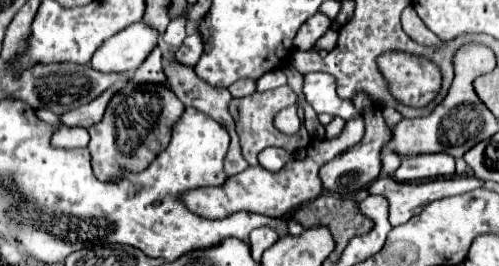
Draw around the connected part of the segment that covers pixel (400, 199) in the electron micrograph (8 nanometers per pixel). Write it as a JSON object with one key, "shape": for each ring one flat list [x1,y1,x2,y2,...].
{"shape":[[381,176,377,178,371,186,369,192,371,194,383,194,389,200,389,220,391,224,405,224,409,222,409,218,417,216,429,202,439,200,439,198,447,198,447,196,455,196,455,194,465,194,471,192,475,188,481,188,483,180,475,178,475,176,453,176,453,178,439,178,439,180,429,180,429,182,397,182,391,176]]}

